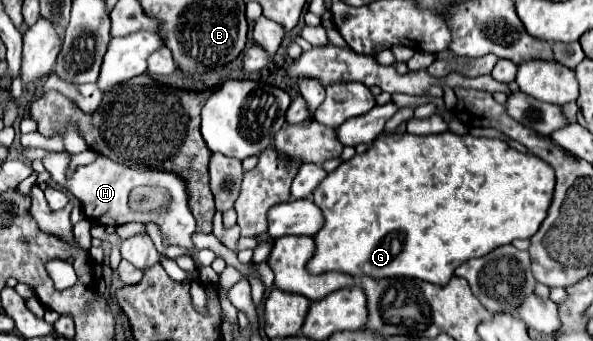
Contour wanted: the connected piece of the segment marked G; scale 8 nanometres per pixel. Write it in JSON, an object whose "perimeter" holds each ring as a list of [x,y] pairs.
{"perimeter":[[[453,132],[429,136],[381,134],[367,152],[343,162],[315,188],[313,202],[321,208],[325,224],[313,236],[315,252],[307,262],[307,270],[311,274],[343,272],[355,282],[363,276],[375,280],[407,276],[445,286],[463,262],[485,256],[515,238],[531,238],[547,216],[553,186],[555,174],[549,164],[497,138],[457,136]]]}

